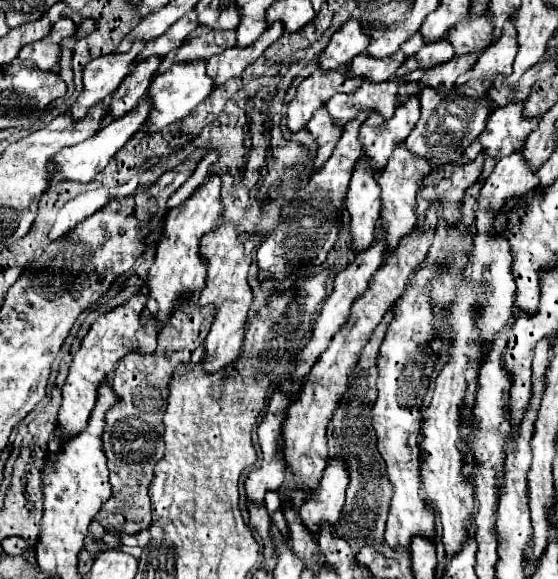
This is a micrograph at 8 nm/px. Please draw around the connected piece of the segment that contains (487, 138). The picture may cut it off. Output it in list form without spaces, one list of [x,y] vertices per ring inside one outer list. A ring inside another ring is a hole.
[[[515,101],[505,107],[497,107],[489,115],[485,131],[465,149],[459,163],[473,161],[481,147],[495,159],[509,155],[511,151],[519,151],[525,145],[527,135],[539,125],[537,117],[523,115],[523,105],[523,101]]]

